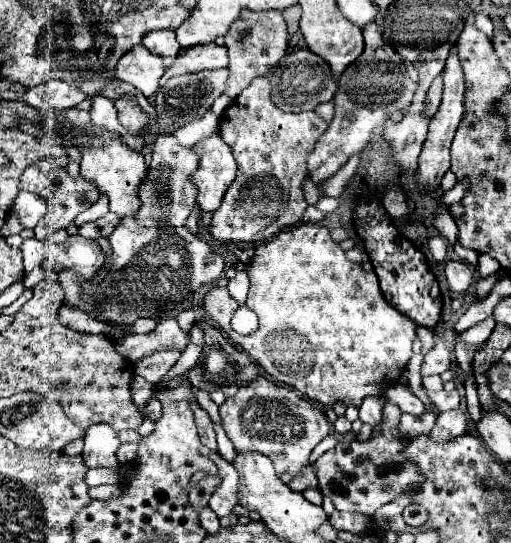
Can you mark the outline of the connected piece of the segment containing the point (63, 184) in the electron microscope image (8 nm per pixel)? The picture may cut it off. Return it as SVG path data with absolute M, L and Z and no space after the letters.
M45 159L45 161L37 161L37 163L29 165L21 177L21 189L37 193L37 195L45 197L49 203L47 215L35 227L37 239L49 239L55 231L65 229L69 223L73 223L73 219L81 211L85 211L87 207L91 207L99 199L99 191L89 181L83 181L81 177L79 179L69 177L69 173L63 167L59 167L55 159Z

